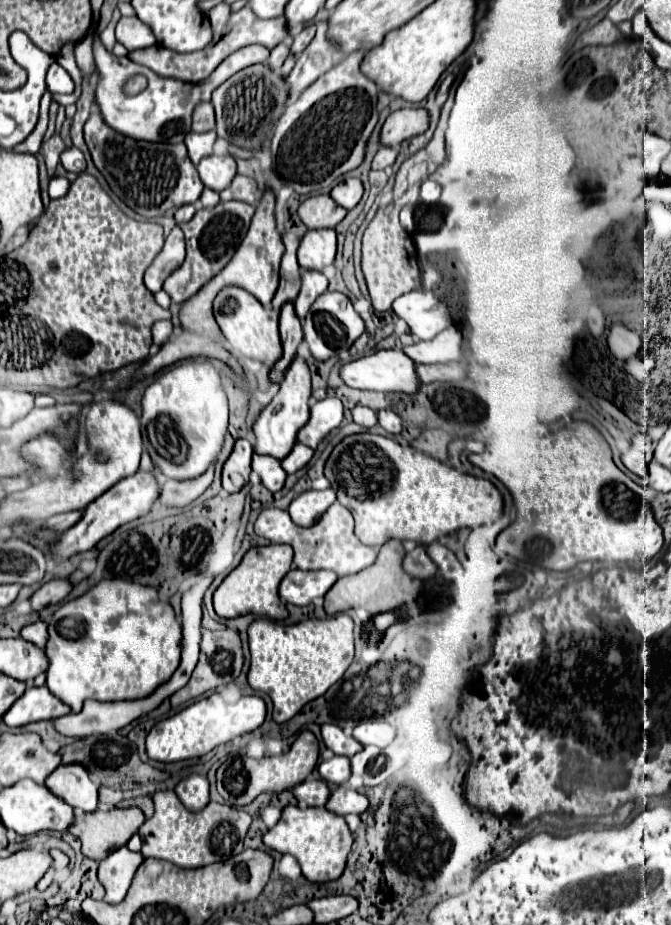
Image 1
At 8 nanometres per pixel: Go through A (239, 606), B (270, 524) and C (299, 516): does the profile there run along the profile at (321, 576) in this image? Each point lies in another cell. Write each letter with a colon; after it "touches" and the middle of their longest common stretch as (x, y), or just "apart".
A: touches (279, 585)
B: touches (317, 569)
C: apart

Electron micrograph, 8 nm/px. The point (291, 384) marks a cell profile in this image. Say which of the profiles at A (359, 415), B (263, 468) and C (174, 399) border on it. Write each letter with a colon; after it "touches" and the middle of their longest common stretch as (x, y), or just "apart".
A: apart
B: touches (268, 455)
C: apart

